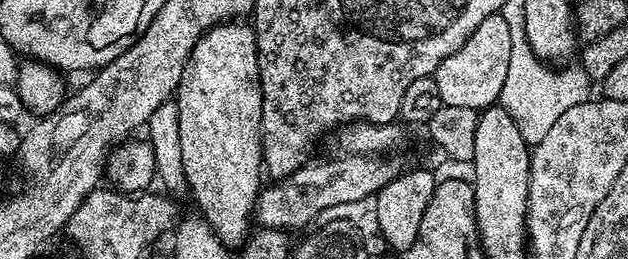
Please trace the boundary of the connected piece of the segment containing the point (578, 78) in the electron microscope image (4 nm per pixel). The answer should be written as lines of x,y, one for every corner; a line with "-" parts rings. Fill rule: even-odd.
516,50
512,54
512,63
508,66
508,78
504,78
504,90
500,97
500,106
512,114
520,134
528,145
536,145
548,129
556,123
564,110
571,109
591,99
592,81
583,68
574,66
571,72
557,72
557,67
543,62
529,50

